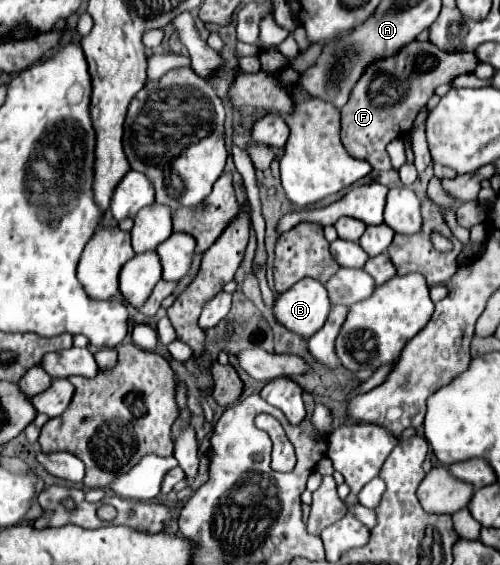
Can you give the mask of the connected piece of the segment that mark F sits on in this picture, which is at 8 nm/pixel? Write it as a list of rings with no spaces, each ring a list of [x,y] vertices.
[[[419,40],[401,48],[397,56],[371,64],[353,88],[349,102],[341,108],[341,142],[345,150],[353,158],[367,160],[375,172],[393,170],[385,146],[411,130],[419,108],[427,104],[437,86],[451,84],[459,74],[473,72],[477,64],[471,52],[443,52],[435,44]]]

